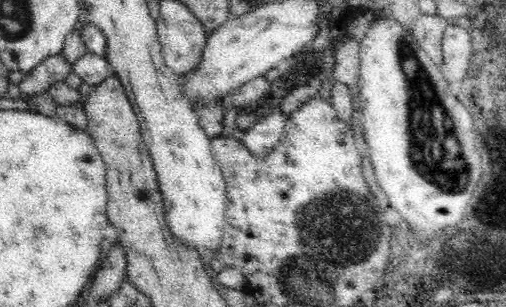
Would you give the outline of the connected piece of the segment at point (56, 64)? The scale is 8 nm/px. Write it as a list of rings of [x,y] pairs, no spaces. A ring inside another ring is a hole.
[[[61,54],[53,55],[36,65],[18,84],[21,97],[45,93],[55,82],[64,81],[72,72],[72,65]]]

